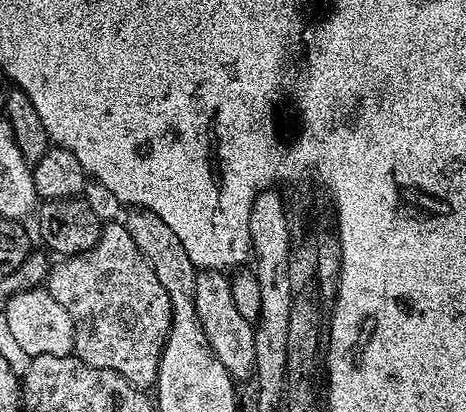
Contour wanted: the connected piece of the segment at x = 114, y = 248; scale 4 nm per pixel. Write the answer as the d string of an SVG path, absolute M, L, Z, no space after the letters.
M106 224L95 247L58 260L49 270L47 288L55 303L63 303L67 315L71 315L73 353L80 361L96 369L114 369L136 389L148 390L156 386L159 359L173 318L171 299L139 247L135 247L135 239L131 239L124 224Z

